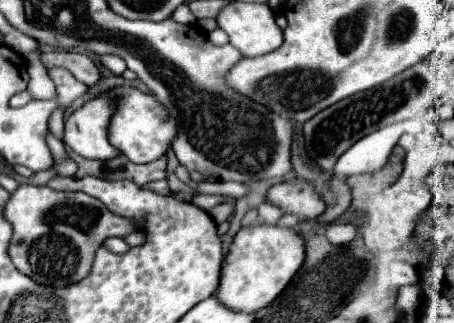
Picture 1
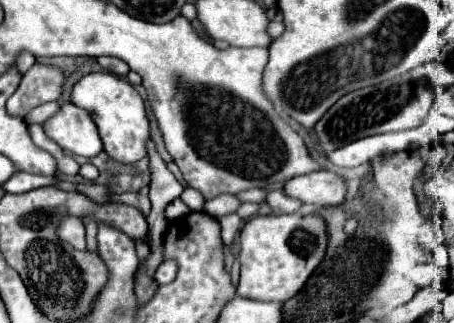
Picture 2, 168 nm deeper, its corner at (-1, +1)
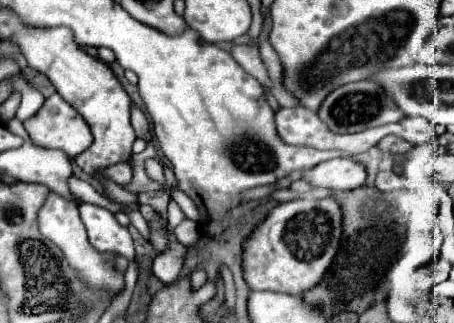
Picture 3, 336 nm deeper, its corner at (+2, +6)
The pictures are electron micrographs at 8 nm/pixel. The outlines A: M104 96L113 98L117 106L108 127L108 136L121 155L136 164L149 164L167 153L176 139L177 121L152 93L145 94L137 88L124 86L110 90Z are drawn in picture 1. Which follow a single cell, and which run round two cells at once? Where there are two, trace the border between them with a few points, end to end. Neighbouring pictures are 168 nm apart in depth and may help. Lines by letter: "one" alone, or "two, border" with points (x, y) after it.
A: one

